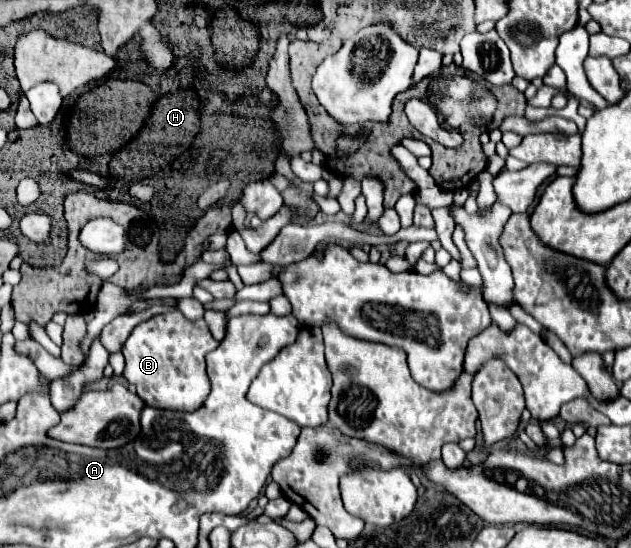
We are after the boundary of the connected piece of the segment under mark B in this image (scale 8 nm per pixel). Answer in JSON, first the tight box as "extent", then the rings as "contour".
{"extent":[122,312,218,412],"contour":[[[180,312],[152,316],[150,320],[138,324],[126,340],[122,350],[126,358],[124,378],[136,386],[138,396],[148,402],[148,406],[192,412],[204,404],[204,398],[210,392],[204,356],[216,346],[218,342],[204,320],[190,322]]]}

